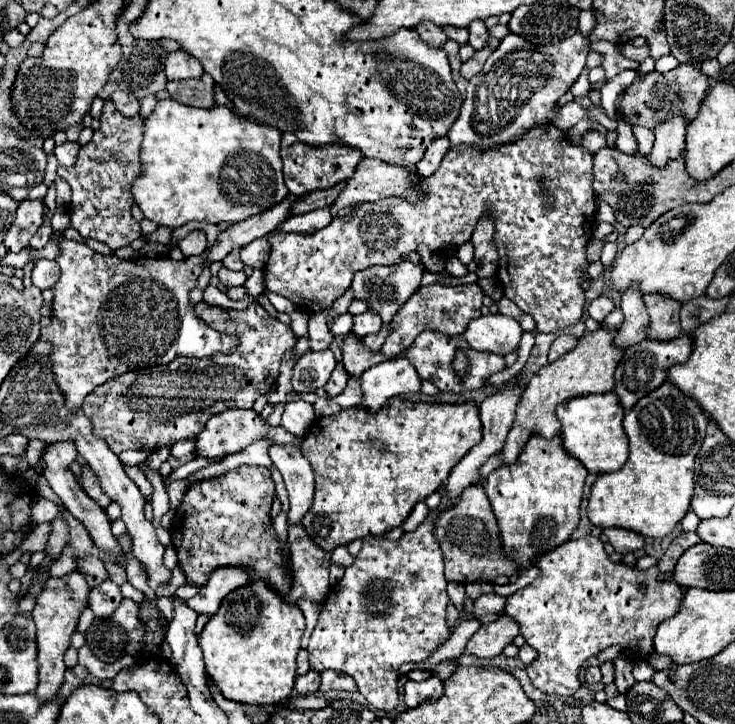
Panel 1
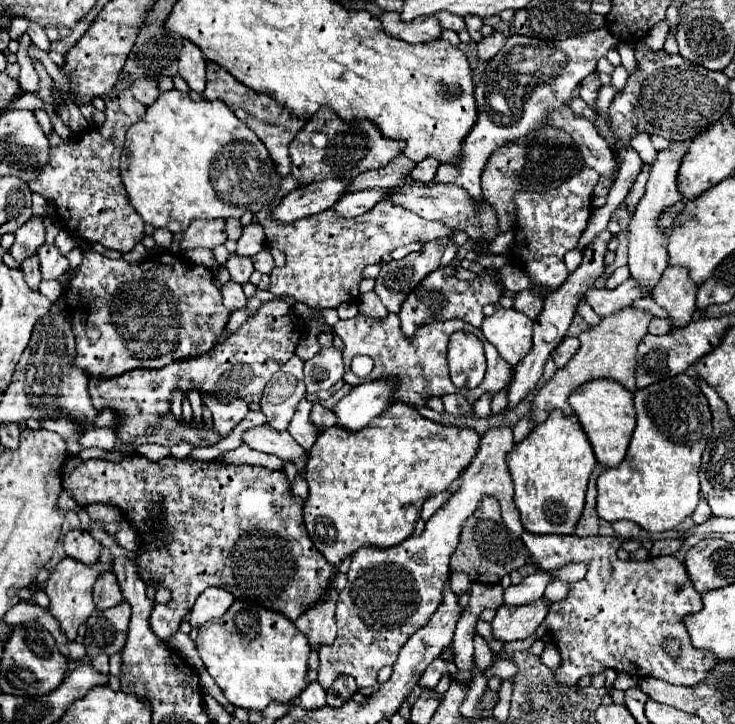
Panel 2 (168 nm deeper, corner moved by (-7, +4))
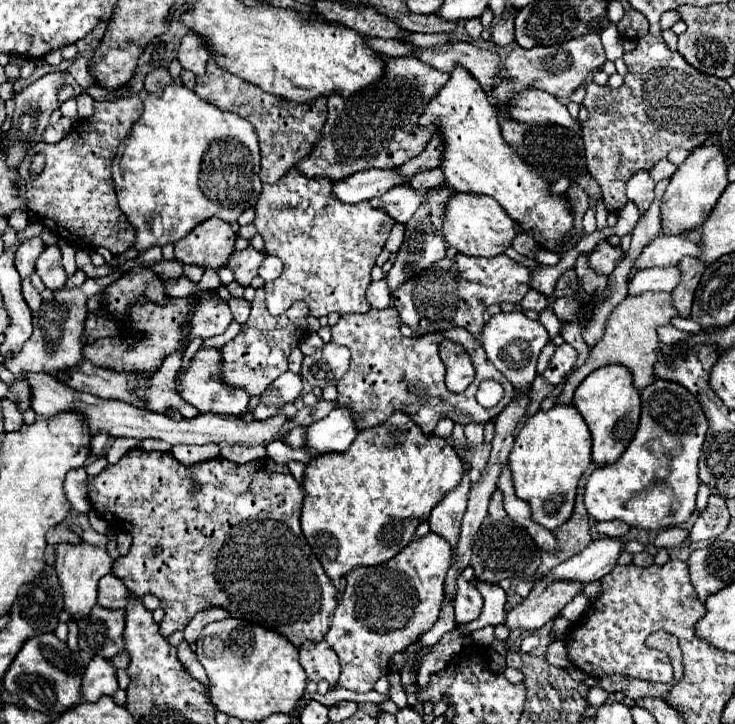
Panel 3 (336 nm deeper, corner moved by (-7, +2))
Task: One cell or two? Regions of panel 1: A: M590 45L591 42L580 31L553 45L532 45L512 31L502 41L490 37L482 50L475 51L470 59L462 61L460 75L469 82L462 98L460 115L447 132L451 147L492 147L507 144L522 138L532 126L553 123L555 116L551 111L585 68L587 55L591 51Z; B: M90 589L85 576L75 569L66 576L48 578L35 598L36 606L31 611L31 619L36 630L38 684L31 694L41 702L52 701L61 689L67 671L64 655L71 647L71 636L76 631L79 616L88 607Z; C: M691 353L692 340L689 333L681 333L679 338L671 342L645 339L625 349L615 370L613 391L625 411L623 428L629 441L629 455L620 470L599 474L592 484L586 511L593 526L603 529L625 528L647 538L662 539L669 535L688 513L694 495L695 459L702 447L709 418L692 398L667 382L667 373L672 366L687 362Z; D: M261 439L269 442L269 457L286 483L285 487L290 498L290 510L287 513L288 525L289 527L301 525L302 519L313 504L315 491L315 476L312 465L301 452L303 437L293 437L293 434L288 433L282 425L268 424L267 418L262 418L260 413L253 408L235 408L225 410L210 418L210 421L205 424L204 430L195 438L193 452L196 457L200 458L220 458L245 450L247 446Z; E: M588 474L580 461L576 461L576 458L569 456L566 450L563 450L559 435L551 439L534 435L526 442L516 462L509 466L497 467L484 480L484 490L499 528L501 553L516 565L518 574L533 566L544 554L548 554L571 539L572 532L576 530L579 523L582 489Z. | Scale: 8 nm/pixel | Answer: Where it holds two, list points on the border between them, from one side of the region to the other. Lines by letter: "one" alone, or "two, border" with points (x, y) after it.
A: two, border (501, 41), (485, 60), (481, 69), (469, 81)
B: one
C: two, border (666, 381), (646, 393), (625, 411)
D: two, border (269, 445), (290, 444), (296, 445), (300, 449)
E: one

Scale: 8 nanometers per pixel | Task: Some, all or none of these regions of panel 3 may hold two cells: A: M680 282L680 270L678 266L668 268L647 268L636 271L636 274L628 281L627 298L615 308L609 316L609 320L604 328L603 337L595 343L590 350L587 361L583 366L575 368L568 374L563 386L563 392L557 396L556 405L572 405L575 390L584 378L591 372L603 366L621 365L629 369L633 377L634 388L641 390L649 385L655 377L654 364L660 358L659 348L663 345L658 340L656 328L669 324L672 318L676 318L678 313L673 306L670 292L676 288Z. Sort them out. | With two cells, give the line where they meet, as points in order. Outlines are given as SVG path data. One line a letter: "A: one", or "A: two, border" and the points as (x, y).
A: two, border (669, 293), (667, 291), (645, 291), (638, 295), (628, 295)

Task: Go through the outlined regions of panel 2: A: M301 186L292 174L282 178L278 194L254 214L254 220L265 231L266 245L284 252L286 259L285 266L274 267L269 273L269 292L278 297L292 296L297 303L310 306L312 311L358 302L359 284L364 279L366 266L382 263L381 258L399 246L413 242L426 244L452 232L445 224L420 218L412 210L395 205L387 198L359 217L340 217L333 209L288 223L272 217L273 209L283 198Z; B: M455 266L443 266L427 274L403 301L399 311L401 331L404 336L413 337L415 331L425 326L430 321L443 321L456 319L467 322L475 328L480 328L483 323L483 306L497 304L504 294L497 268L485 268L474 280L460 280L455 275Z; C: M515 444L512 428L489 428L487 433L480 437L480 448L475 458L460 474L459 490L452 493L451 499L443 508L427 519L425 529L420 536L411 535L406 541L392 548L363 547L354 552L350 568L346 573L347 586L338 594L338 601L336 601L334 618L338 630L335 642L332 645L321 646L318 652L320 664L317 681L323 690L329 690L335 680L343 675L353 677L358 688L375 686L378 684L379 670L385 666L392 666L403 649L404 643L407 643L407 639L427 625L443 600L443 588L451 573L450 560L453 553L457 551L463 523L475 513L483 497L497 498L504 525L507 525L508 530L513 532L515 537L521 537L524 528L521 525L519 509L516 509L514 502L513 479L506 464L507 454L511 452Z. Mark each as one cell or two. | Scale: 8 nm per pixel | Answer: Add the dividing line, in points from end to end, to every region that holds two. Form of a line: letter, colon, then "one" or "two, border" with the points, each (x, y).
A: one
B: one
C: one

